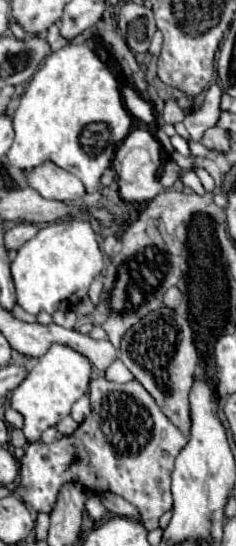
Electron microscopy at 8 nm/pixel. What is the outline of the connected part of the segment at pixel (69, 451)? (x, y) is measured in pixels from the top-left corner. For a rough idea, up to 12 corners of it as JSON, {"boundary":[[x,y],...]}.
{"boundary":[[138,380],[90,382],[72,436],[26,446],[20,498],[110,490],[148,530],[188,438]]}

